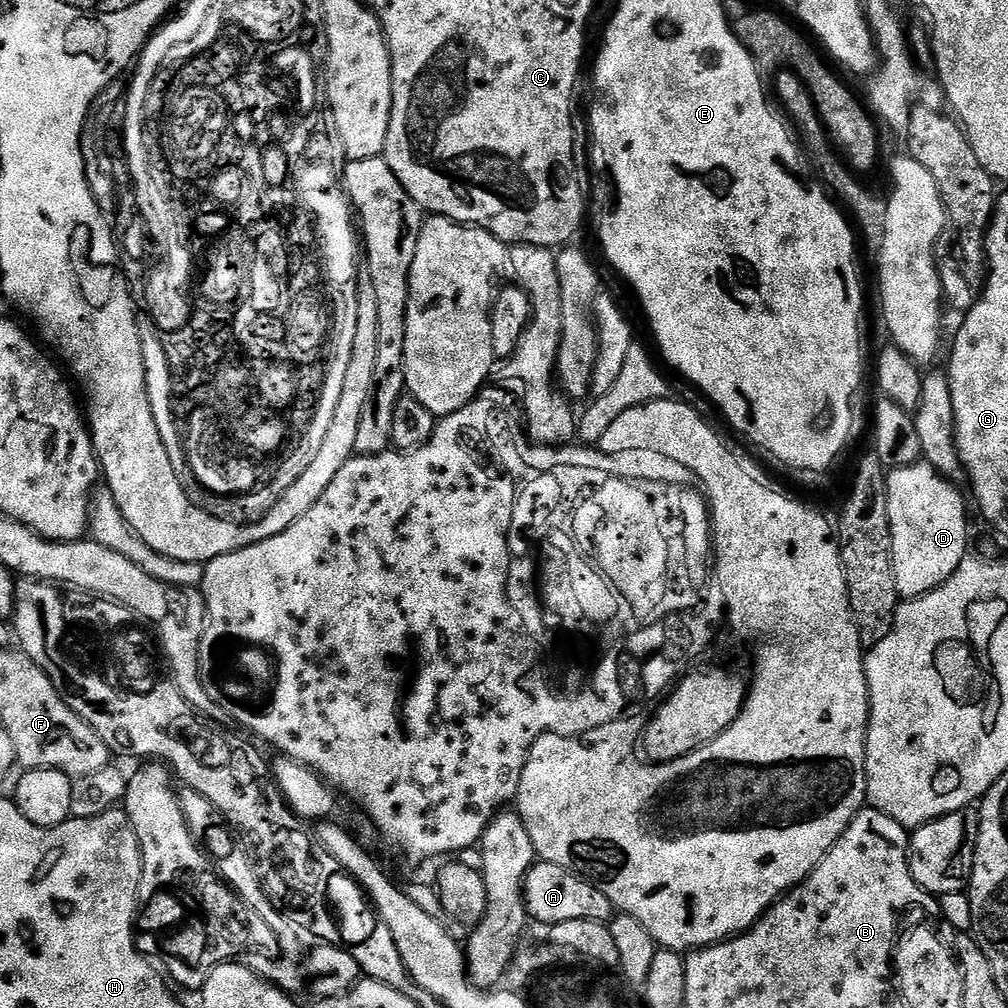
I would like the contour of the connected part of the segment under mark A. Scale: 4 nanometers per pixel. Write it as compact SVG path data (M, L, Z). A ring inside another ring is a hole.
M540 860L533 864L524 879L524 905L528 907L528 915L543 926L551 926L558 922L570 922L573 918L586 918L590 922L608 922L614 915L610 898L602 894L602 890L590 880L585 880L576 872L558 866L554 862Z

